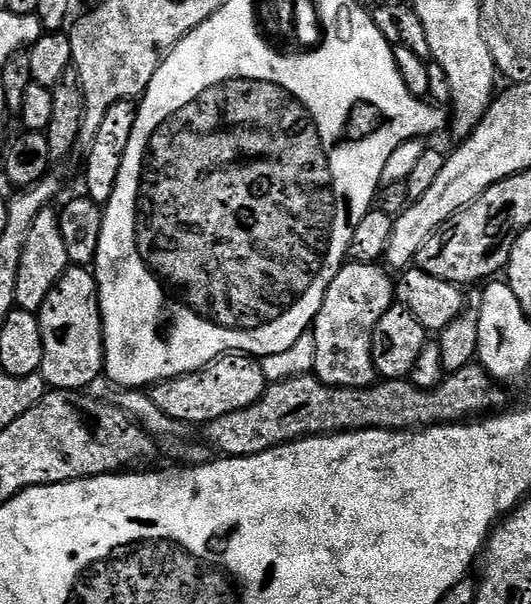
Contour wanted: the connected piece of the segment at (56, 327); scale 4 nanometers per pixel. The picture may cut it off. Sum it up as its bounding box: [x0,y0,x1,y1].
[39,267,105,390]

